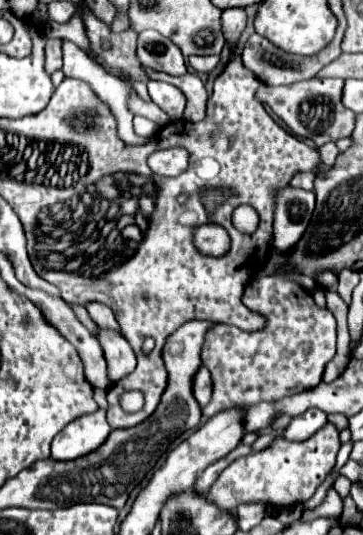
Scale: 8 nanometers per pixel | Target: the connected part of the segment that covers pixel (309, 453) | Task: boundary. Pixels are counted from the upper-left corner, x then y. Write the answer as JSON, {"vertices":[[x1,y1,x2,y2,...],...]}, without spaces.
{"vertices":[[326,423,326,427,306,441,288,441,284,437,276,437,266,449,252,451,250,455,232,461,210,487,206,499,226,511,234,511,242,503,268,503,276,509,282,509,308,501,334,467,338,449,338,431,332,423]]}

